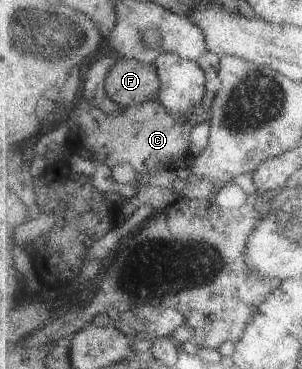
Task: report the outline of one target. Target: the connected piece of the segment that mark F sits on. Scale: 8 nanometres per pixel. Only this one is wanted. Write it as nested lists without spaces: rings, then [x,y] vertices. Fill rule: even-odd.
[[[119,58],[107,75],[107,96],[125,109],[157,100],[159,94],[160,73],[154,64]]]

